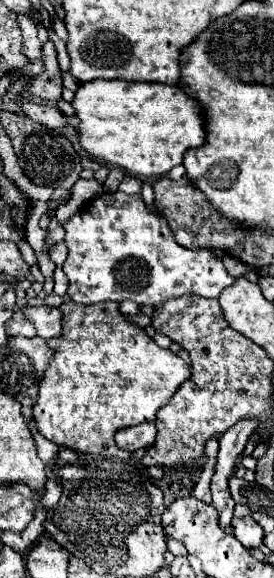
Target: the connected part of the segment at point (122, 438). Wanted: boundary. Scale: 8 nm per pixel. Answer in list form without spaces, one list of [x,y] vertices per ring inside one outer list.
[[[145,422],[145,424],[119,430],[115,434],[115,442],[119,448],[127,452],[135,452],[139,448],[149,448],[155,442],[155,434],[157,434],[155,422]]]

